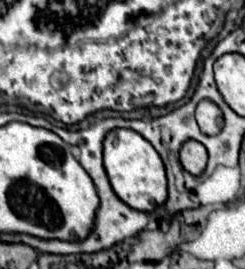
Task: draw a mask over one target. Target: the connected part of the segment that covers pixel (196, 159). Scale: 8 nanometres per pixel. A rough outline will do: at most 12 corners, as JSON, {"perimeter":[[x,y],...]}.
{"perimeter":[[197,140],[181,146],[181,164],[199,176],[207,164],[205,146]]}

